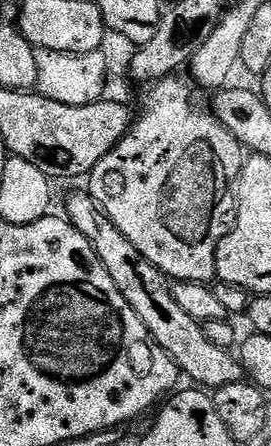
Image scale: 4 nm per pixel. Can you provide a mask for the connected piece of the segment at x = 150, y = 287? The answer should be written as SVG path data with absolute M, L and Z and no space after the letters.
M90 192L75 193L68 199L65 217L73 227L77 227L77 231L81 231L81 235L85 235L85 239L89 239L105 271L109 271L113 283L117 283L117 291L125 295L125 303L129 303L129 307L137 311L149 335L173 358L180 374L186 380L187 377L191 380L188 382L204 390L214 391L244 380L245 374L238 356L226 349L213 347L213 343L205 339L202 324L185 315L185 311L181 311L180 305L177 304L177 299L173 299L168 278L164 277L157 267L148 263L137 251L137 247L133 247L133 243L129 243L125 235L121 235L121 231L117 231L117 227L108 219L106 213L91 198Z

